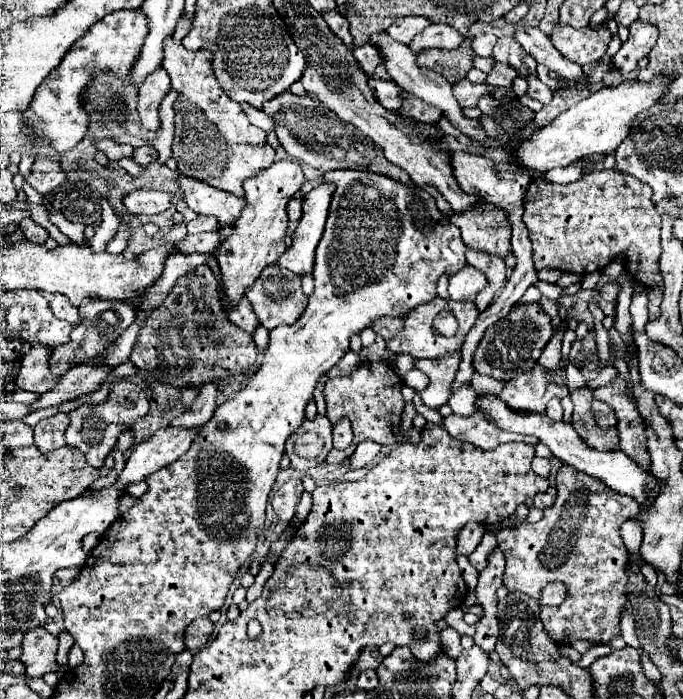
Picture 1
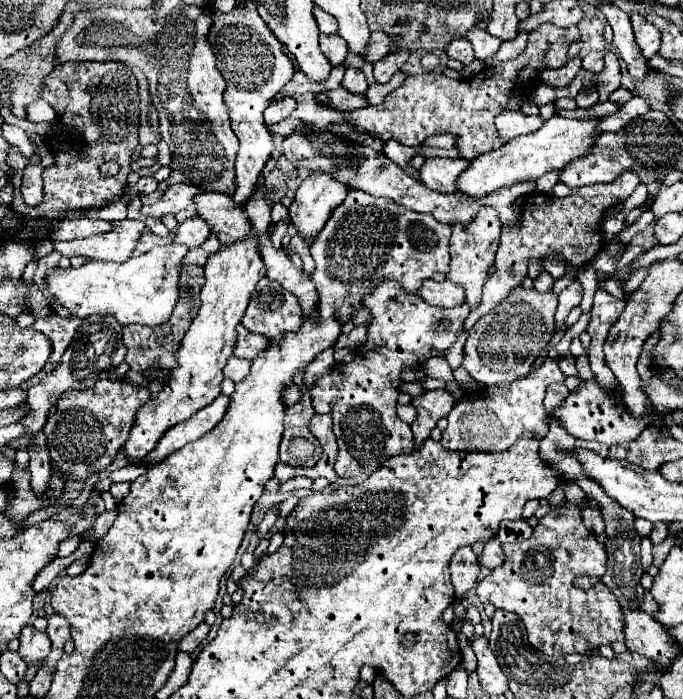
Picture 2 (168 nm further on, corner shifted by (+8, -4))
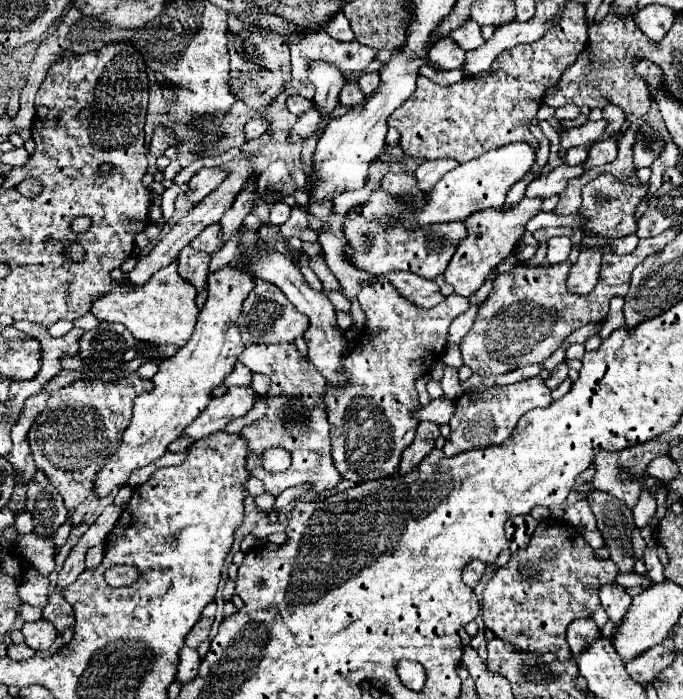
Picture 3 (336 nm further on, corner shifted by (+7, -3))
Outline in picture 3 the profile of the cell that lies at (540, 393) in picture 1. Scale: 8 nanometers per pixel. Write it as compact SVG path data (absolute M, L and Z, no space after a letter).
M540 376L522 380L512 386L492 388L486 392L466 392L460 398L456 398L456 412L450 420L450 436L444 444L446 456L456 456L460 452L468 452L474 448L488 448L494 444L502 444L512 436L512 430L516 428L518 420L532 408L546 408L552 402L550 388L544 384Z

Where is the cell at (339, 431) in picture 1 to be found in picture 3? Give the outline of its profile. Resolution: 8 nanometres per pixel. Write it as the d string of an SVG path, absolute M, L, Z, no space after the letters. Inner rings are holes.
M254 344L246 346L246 350L238 358L252 372L266 374L272 380L268 390L268 412L262 420L246 426L240 434L248 440L248 470L252 476L260 478L266 486L266 492L278 496L290 486L310 482L314 490L332 490L342 476L332 464L330 458L330 424L326 420L326 412L322 406L322 394L326 386L326 378L312 366L312 362L304 360L294 344ZM278 446L290 452L292 466L284 472L268 472L258 466L258 458L262 460L264 450Z

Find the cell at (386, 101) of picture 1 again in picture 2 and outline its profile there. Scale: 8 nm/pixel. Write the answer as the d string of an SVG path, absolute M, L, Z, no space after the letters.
M343 87L335 91L325 91L316 95L318 103L323 107L339 109L339 111L353 111L365 107L365 97L363 95L351 95L349 91L343 91Z

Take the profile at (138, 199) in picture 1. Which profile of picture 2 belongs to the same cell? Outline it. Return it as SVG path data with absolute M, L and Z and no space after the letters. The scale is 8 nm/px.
M179 183L179 185L171 185L169 191L165 191L163 199L151 205L143 205L141 212L145 215L161 218L163 215L176 214L181 209L187 209L193 203L193 197L203 193L199 187L195 185L187 185L187 183Z

